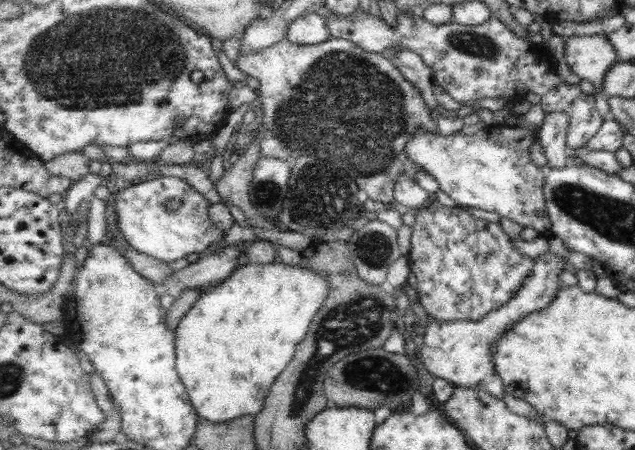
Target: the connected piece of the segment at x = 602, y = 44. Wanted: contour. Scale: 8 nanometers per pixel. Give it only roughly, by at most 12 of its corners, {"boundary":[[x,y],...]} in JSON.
{"boundary":[[605,35],[569,36],[565,64],[595,88],[608,115],[605,74],[617,53]]}

